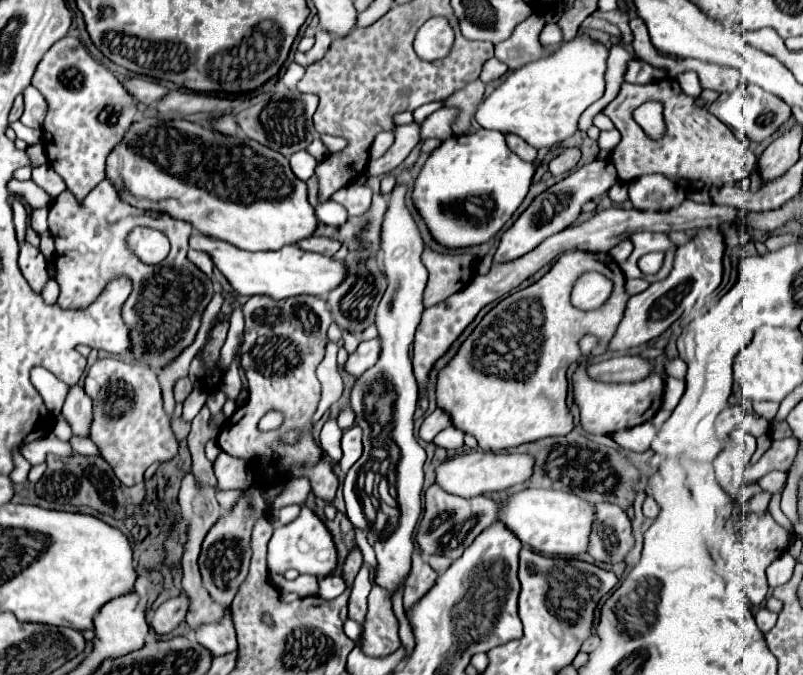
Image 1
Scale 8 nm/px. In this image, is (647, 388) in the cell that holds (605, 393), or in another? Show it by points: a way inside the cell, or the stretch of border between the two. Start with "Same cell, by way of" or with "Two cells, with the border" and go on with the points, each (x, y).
Same cell, by way of (626, 389)

